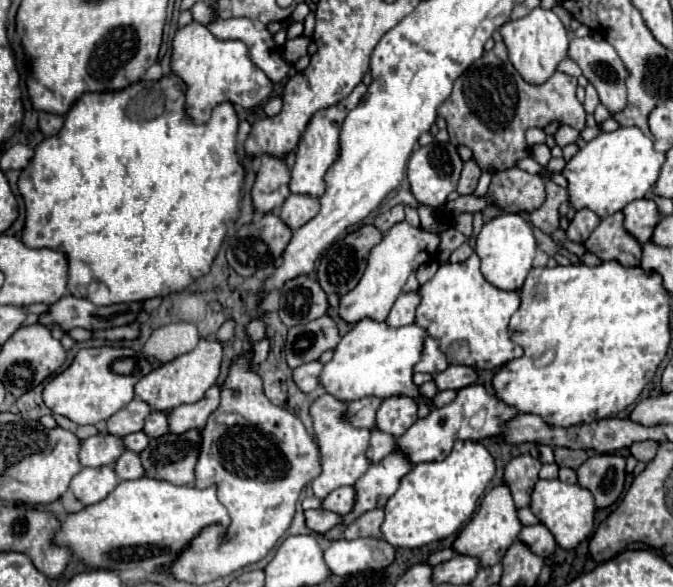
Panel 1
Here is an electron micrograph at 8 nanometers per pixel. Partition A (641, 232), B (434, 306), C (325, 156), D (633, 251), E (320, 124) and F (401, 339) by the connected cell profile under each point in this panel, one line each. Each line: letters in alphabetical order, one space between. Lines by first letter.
A
B
C E
D
F

